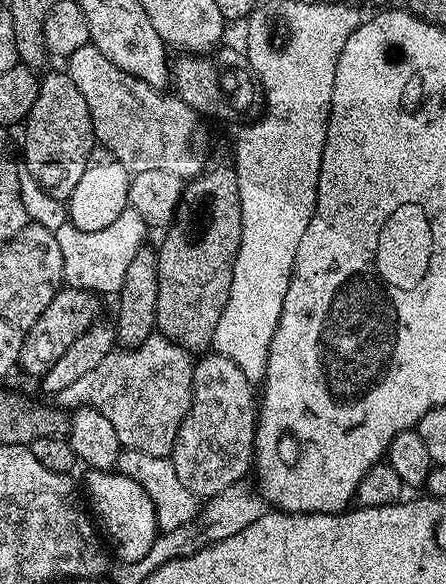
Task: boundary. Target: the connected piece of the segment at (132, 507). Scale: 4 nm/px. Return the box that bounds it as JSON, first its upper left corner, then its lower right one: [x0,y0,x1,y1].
[84,469,158,561]

